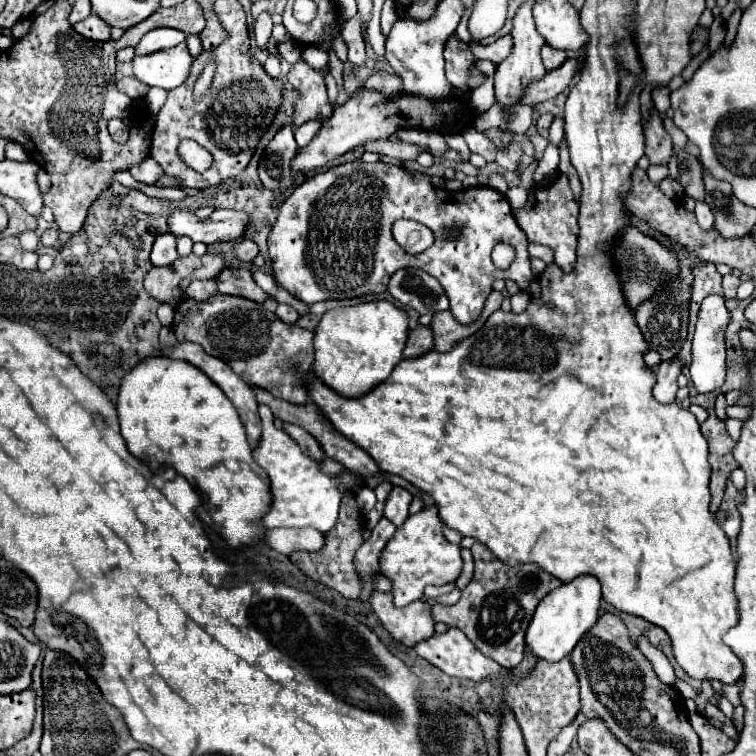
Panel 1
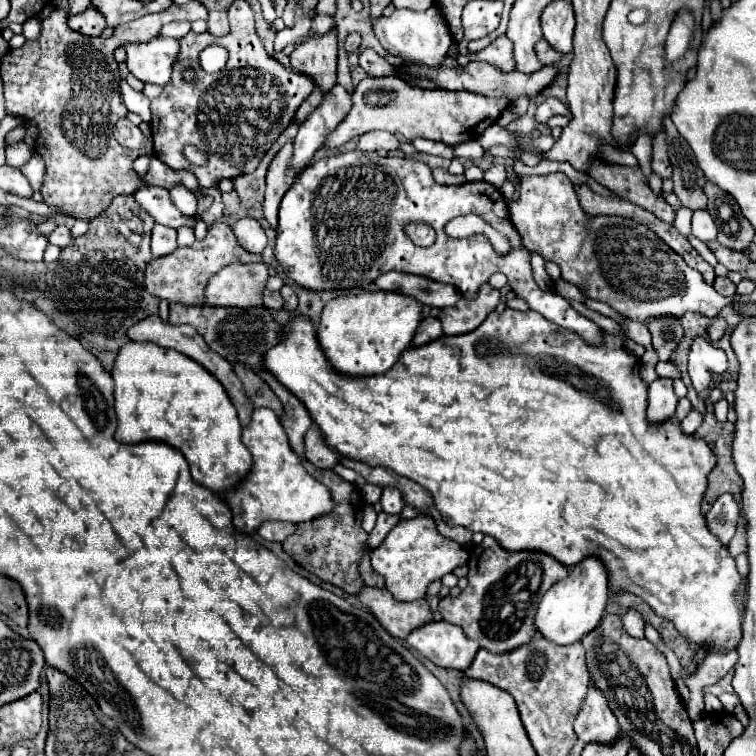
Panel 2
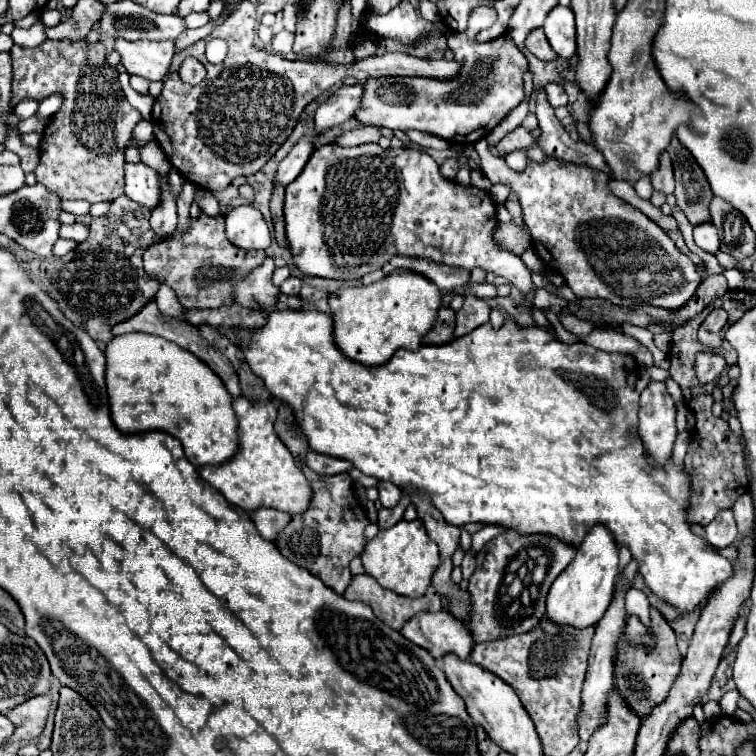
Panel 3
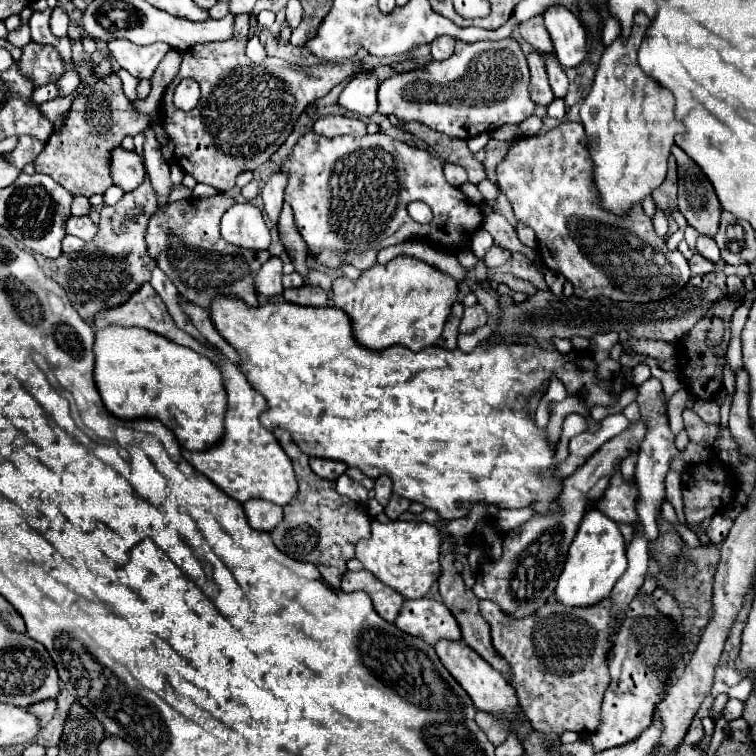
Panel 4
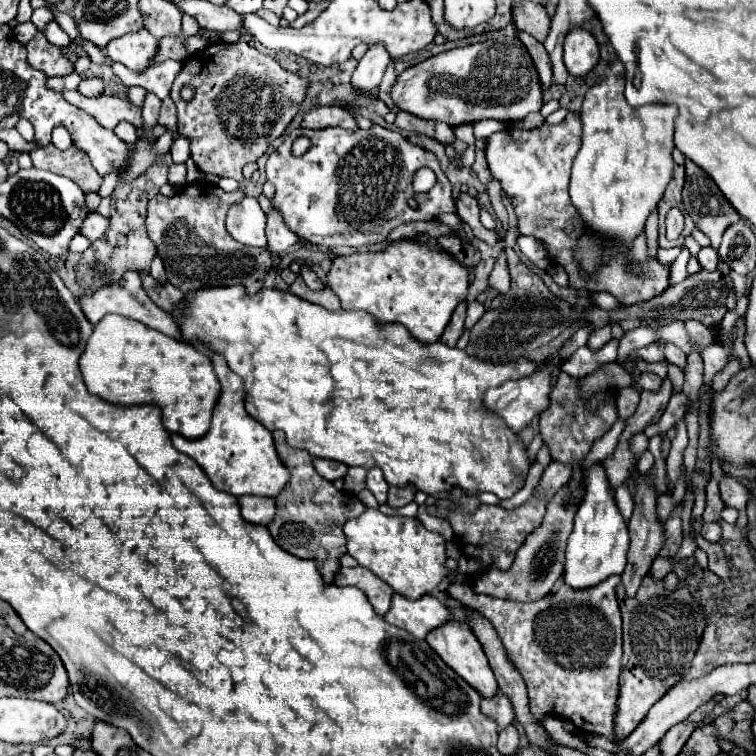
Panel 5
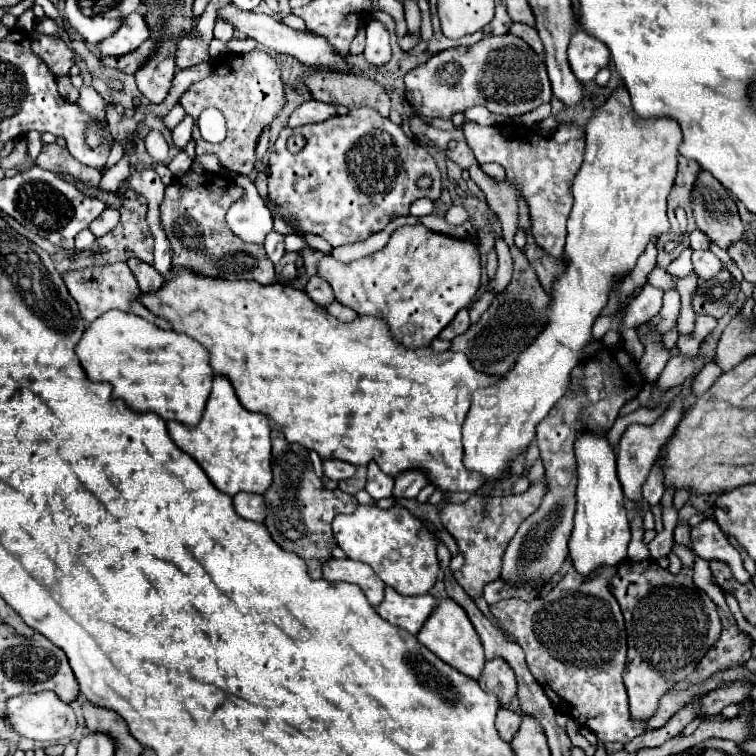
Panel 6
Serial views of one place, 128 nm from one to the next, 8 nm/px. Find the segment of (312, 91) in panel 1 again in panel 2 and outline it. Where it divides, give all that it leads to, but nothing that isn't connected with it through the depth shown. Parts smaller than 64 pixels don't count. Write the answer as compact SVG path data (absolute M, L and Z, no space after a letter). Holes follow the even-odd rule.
M336 28L326 34L308 36L306 42L296 46L290 54L292 70L312 76L322 88L330 90L336 84L336 58L338 58L338 36Z

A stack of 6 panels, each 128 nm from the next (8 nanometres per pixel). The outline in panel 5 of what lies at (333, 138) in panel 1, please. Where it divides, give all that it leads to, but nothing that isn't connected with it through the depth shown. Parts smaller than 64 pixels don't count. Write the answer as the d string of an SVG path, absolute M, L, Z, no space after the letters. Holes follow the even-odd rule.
M494 36L470 46L456 46L404 70L396 78L392 100L418 118L458 126L480 118L522 120L542 108L544 90L524 44L516 36Z

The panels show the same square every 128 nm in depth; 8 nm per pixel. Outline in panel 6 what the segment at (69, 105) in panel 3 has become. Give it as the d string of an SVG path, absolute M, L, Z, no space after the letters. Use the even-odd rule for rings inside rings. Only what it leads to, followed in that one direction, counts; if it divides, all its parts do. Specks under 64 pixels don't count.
M32 32L30 42L32 42L32 50L48 64L54 76L68 74L70 66L74 64L74 52L60 38ZM46 144L42 146L42 152L40 156L36 158L38 160L38 166L44 168L44 170L56 170L56 172L66 172L86 184L92 184L96 186L102 178L100 170L96 168L88 168L88 166L82 166L80 162L76 162L74 156L70 156L70 152L66 148L60 148L58 144Z

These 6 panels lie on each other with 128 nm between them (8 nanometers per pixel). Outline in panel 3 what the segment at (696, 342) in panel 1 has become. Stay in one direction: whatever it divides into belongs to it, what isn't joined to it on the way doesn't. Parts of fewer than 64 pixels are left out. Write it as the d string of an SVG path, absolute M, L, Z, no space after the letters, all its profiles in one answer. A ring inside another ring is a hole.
M486 140L476 142L476 150L480 154L484 176L492 184L506 184L518 196L524 222L532 234L534 250L544 266L562 274L578 298L604 298L622 306L652 304L676 310L694 296L702 274L698 274L692 260L676 248L670 236L656 222L610 192L610 176L606 172L596 172L594 168L588 168L588 164L564 162L554 156L546 156L540 162L532 160L528 162L526 170L516 172L504 162L504 158L494 156L488 150ZM699 352L696 354L696 374L700 382L714 382L720 378L722 370L726 368L724 358L710 352Z

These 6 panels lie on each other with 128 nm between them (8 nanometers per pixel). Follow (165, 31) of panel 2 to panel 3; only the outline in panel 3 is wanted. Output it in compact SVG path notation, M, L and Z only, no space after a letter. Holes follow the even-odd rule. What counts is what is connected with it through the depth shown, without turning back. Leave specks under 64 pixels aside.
M196 12L196 14L188 14L184 20L186 20L188 28L200 28L210 22L210 16L208 16L208 12Z

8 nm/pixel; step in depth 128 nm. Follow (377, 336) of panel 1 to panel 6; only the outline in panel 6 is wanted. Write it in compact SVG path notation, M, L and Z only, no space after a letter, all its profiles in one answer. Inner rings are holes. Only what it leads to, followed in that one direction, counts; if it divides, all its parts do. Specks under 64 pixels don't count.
M422 224L402 226L394 230L388 244L366 258L344 264L336 260L332 254L324 254L322 260L318 262L318 276L332 286L334 296L340 304L356 310L358 314L382 318L390 326L394 340L410 350L430 346L430 342L442 332L442 328L462 308L468 308L474 302L474 296L480 288L480 274L482 274L480 246L476 240L432 232Z

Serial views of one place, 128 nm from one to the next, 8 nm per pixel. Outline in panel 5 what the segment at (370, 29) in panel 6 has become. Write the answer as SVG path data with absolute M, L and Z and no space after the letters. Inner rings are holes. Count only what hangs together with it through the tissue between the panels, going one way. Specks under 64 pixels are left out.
M372 44L368 52L364 54L364 58L360 60L356 72L352 74L354 88L370 92L370 94L378 94L382 74L386 66L390 64L390 60L392 58L388 56L388 50L384 48L384 44Z

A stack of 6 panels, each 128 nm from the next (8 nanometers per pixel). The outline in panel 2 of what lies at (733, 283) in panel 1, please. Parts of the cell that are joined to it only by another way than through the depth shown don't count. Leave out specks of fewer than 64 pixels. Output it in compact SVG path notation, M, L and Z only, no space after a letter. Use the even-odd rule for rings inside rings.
M716 276L714 288L716 288L716 292L720 292L722 296L734 296L734 294L736 294L736 286L734 286L728 278L722 278L722 276Z

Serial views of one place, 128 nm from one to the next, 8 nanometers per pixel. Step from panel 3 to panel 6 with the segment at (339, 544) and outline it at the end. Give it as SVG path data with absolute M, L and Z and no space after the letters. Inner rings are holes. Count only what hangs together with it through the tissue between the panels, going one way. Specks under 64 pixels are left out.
M272 432L272 476L272 486L264 492L264 526L280 548L298 554L306 562L310 578L320 578L320 566L330 558L330 552L336 546L330 524L336 514L354 512L358 500L340 490L326 490L312 470L308 450L300 444L286 442L282 432Z

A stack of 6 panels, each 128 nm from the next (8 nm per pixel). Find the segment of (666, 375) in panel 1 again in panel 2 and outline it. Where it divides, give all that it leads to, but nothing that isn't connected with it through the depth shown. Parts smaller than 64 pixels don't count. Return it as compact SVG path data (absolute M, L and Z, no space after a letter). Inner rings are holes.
M658 378L648 386L648 410L646 418L650 424L664 424L666 420L674 418L676 410L676 394L672 390L672 380Z

